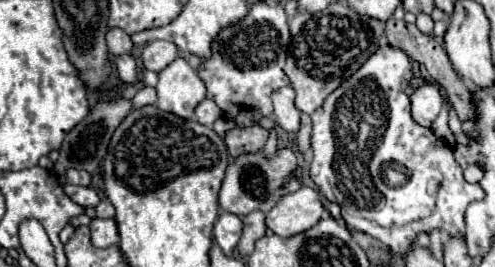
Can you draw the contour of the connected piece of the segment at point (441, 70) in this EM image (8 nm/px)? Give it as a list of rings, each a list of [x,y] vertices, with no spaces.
[[[389,18],[389,20],[387,20],[385,36],[387,36],[389,46],[403,50],[411,60],[419,62],[419,64],[427,70],[427,76],[431,76],[435,82],[439,82],[439,84],[447,90],[449,100],[451,100],[451,104],[455,106],[455,110],[457,110],[457,114],[459,114],[461,120],[467,120],[467,118],[475,120],[475,106],[473,106],[473,102],[471,102],[469,84],[467,84],[465,80],[461,80],[459,74],[457,74],[457,72],[453,70],[453,66],[449,64],[449,56],[447,56],[445,48],[443,48],[443,44],[441,44],[441,40],[437,40],[433,34],[423,34],[423,32],[419,32],[415,24],[409,24],[409,22],[405,22],[405,20],[395,20],[395,18]]]

